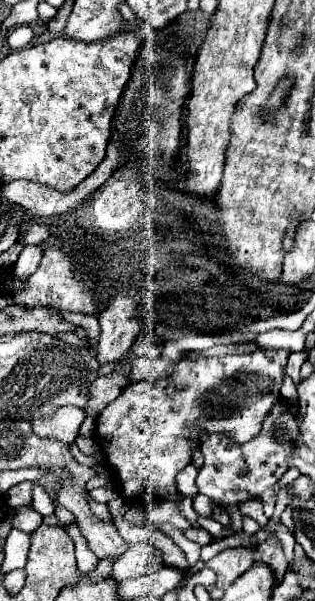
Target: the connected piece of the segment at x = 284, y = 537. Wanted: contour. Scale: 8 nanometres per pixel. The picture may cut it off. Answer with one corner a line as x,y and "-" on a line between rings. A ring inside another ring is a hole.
279,523
271,527
265,528
268,533
275,533
282,546
284,555
289,564
294,563
294,546
295,538
292,533
283,524

